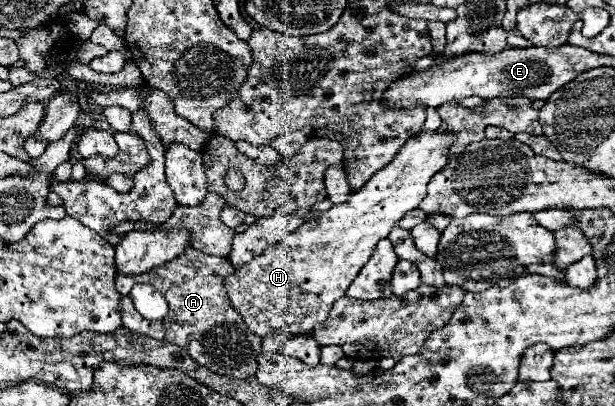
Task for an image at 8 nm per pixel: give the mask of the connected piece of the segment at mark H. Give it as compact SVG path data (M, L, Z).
M419 132L409 138L405 146L397 152L393 162L381 168L361 190L353 190L349 200L343 204L331 206L315 220L303 222L293 234L287 234L281 242L267 246L257 258L247 262L245 266L237 266L233 276L225 278L227 296L231 306L241 314L247 328L265 338L265 334L273 334L273 330L289 330L293 334L309 334L313 326L325 322L333 302L347 294L349 284L355 280L363 264L369 260L373 248L379 240L387 238L391 228L427 194L427 184L435 172L439 172L447 164L447 150L453 144L453 136L439 132Z

